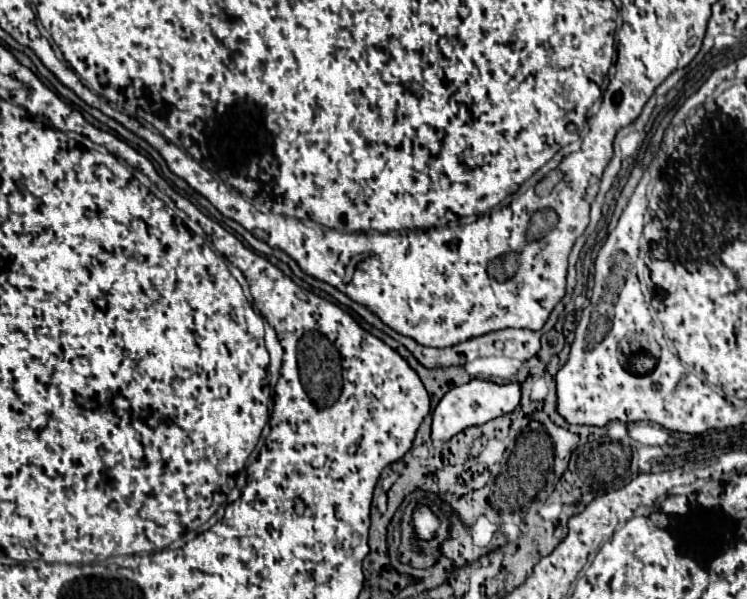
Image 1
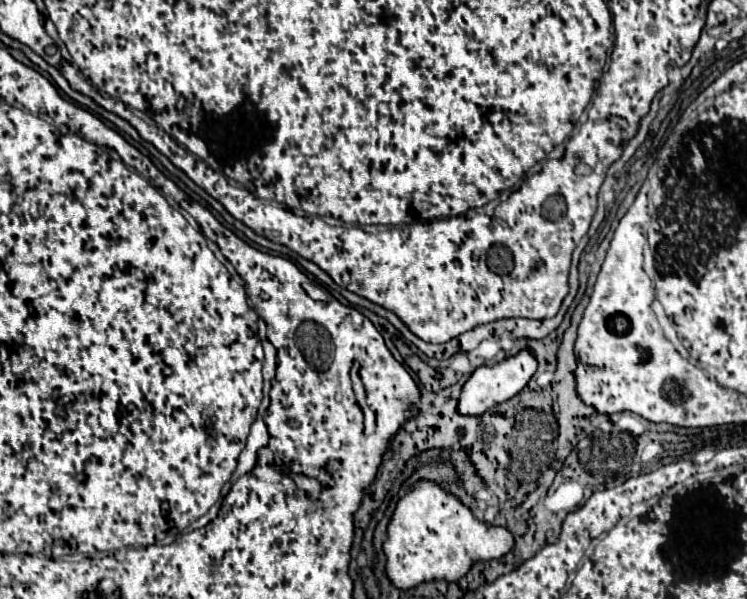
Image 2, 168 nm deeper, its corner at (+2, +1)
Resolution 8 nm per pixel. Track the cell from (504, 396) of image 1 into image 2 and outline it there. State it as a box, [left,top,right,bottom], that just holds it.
[457,348,537,416]

